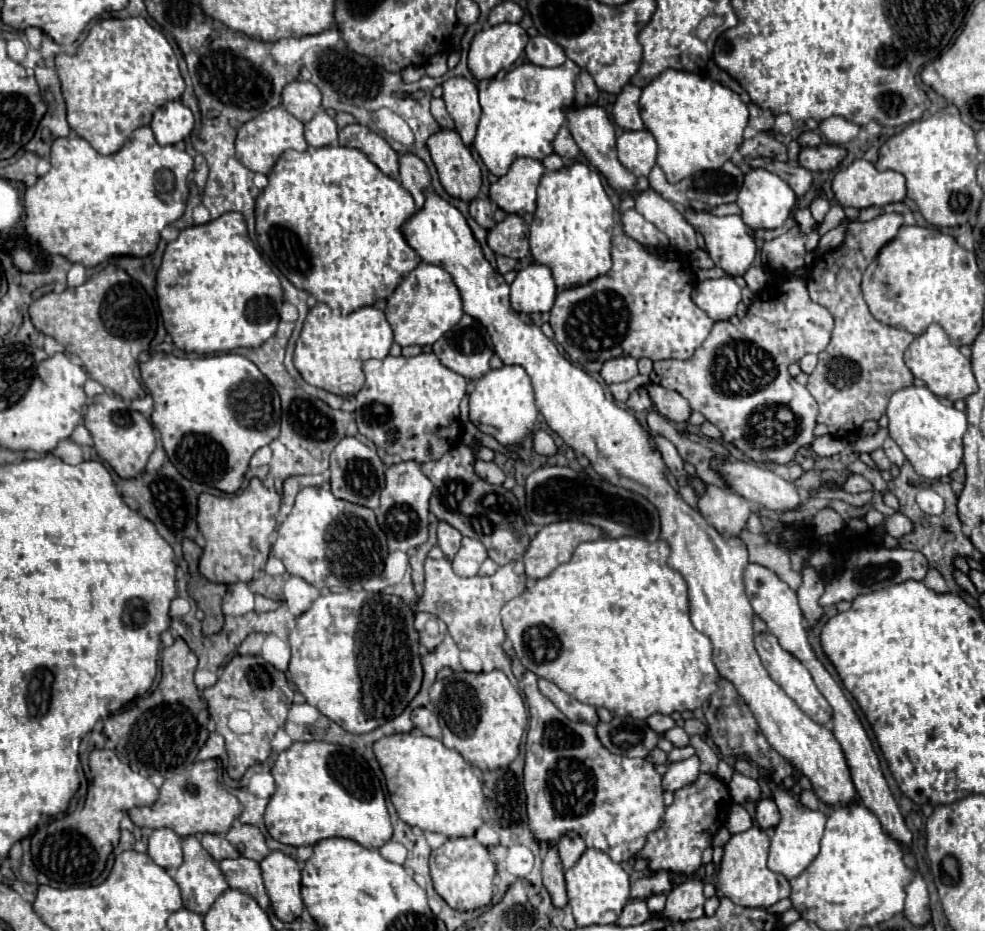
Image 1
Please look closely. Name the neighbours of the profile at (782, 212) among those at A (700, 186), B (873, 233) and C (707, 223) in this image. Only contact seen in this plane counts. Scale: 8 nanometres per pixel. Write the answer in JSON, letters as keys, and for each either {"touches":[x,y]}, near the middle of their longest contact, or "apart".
{"A":{"touches":[740,189]},"B":"apart","C":{"touches":[744,222]}}

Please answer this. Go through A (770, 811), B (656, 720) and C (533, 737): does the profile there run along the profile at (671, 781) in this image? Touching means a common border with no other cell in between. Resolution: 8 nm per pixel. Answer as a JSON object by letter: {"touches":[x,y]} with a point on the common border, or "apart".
{"A":"apart","B":"apart","C":{"touches":[661,784]}}

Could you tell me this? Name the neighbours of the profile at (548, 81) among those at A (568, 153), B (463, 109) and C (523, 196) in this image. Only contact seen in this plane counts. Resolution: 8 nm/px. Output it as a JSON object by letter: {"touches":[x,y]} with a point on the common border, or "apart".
{"A":{"touches":[555,136]},"B":{"touches":[480,116]},"C":{"touches":[516,159]}}

